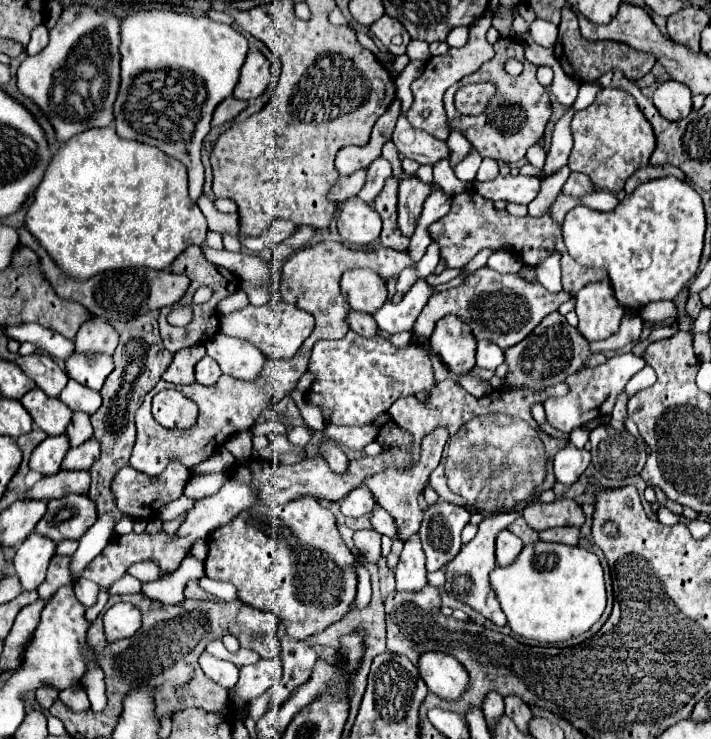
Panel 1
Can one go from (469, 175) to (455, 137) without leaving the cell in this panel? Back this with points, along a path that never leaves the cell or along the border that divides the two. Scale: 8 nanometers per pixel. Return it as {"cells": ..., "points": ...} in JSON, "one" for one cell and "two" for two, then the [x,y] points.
{"cells":"two","points":[[453,169],[466,156],[468,156],[468,154],[470,154],[470,152],[473,149]]}

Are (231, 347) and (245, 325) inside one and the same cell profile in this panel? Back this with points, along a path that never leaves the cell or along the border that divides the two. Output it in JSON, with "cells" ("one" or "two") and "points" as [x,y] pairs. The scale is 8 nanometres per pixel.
{"cells":"two","points":[[219,333],[251,342],[264,354],[266,359]]}

